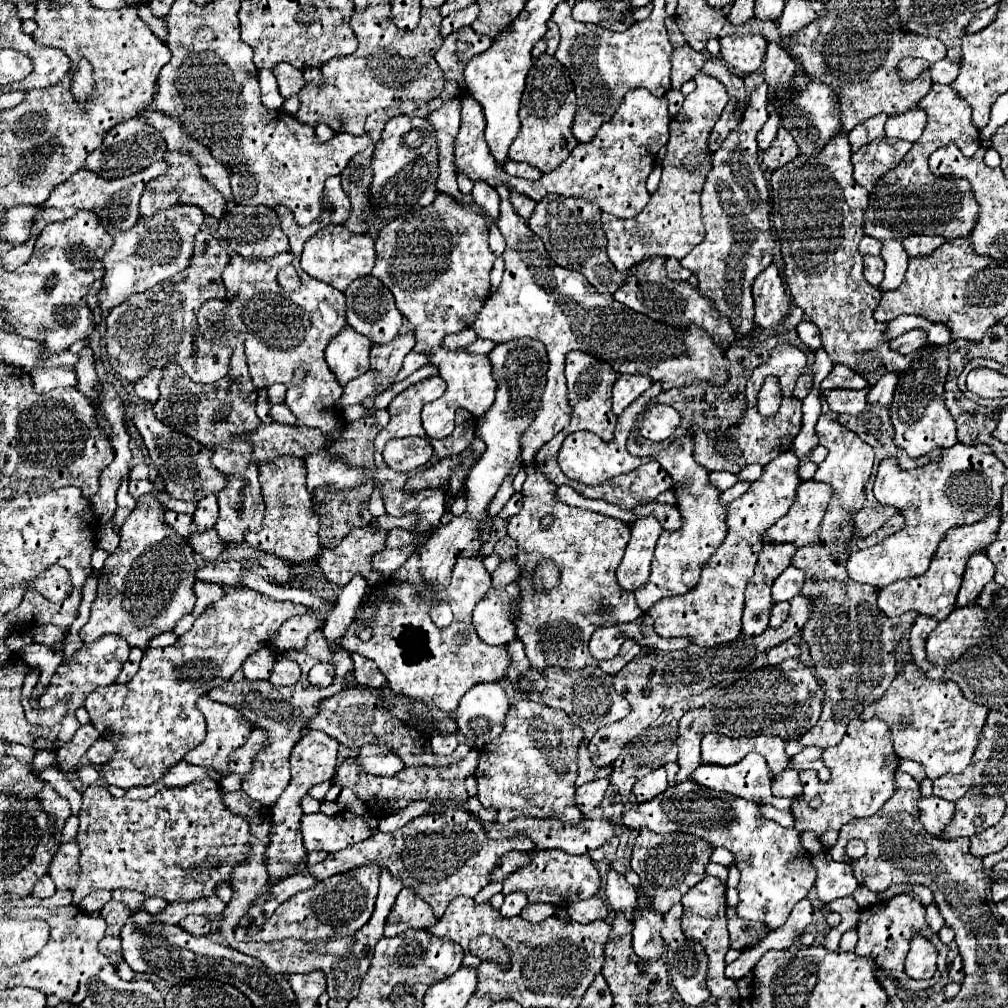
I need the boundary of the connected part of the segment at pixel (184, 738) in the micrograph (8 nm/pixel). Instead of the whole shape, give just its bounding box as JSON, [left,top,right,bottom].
[84,587,310,789]

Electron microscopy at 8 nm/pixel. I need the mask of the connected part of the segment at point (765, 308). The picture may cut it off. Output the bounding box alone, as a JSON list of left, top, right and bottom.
[752,265,790,329]

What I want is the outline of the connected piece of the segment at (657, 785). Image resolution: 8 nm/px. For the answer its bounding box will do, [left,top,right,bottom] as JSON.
[632,767,668,803]

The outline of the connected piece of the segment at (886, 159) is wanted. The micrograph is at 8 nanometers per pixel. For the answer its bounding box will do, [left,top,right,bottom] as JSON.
[852,139,912,191]

